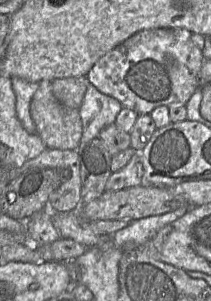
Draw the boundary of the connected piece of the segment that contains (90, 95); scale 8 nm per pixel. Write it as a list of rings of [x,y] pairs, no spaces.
[[[89,82],[79,108],[83,129],[80,143],[98,137],[103,128],[115,122],[121,109],[117,99],[101,93]]]

